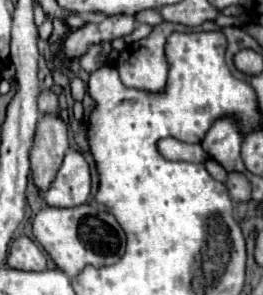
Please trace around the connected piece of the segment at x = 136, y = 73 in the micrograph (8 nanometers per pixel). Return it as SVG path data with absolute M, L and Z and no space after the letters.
M161 22L159 26L155 26L151 30L151 34L143 40L137 40L133 44L129 44L117 58L117 70L121 76L121 82L129 88L145 88L151 92L159 92L165 86L165 78L167 78L167 62L165 62L165 40L171 32L205 32L205 30L215 30L215 22L203 22L201 26L181 26L181 24L173 24L173 22Z

